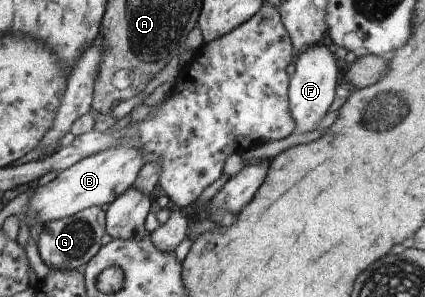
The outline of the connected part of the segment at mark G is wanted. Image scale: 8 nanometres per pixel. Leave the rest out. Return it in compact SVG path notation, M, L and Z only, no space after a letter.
M93 206L75 215L47 222L43 225L37 247L41 259L51 269L76 270L88 263L100 252L104 246L103 235L107 233L106 211L100 206Z

